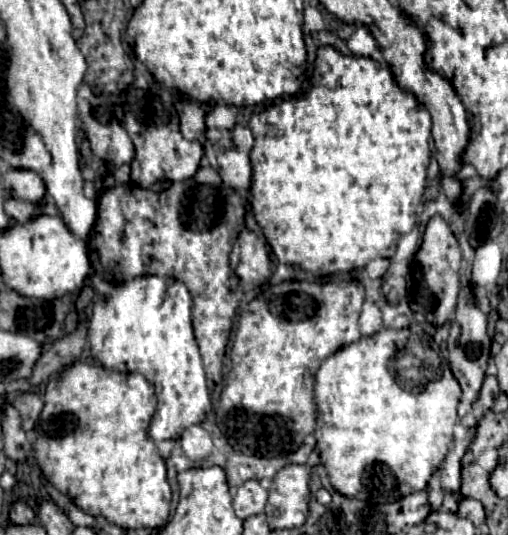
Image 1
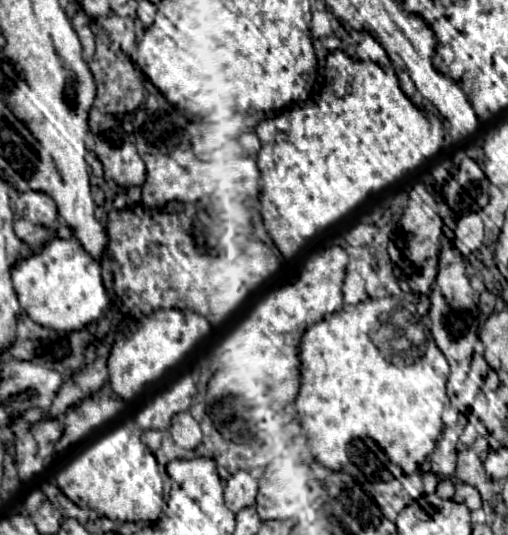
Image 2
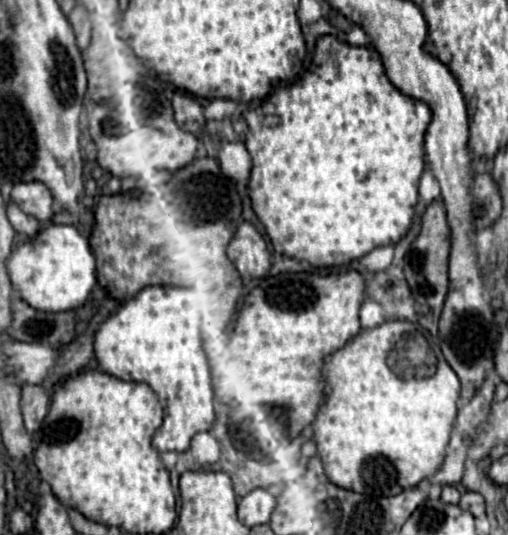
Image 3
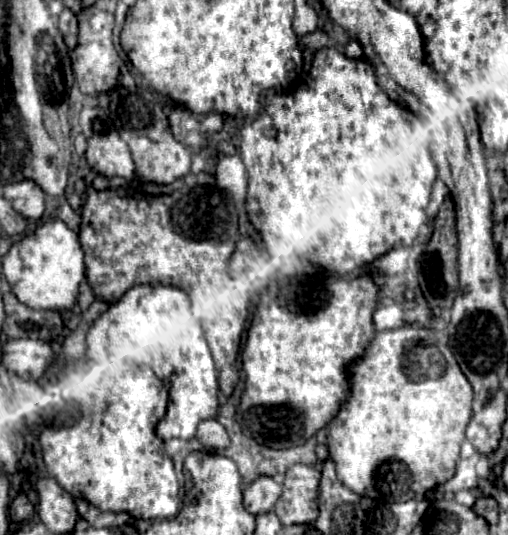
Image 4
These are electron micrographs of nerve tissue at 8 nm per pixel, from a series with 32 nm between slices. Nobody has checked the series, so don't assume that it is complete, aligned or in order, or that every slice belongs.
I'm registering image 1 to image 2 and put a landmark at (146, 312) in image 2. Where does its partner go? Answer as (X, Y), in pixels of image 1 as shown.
(128, 281)

